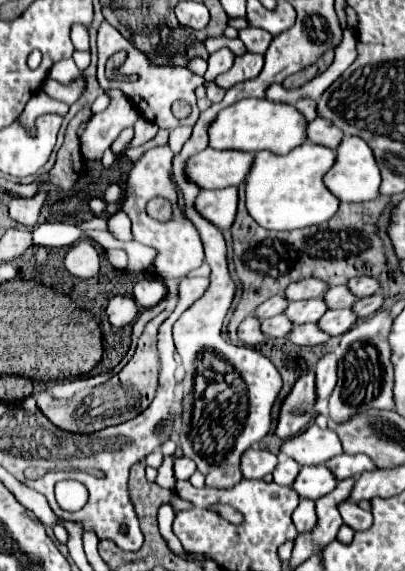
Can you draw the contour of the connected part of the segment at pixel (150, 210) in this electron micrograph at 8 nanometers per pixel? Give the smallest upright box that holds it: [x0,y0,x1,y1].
[147,198,171,222]

